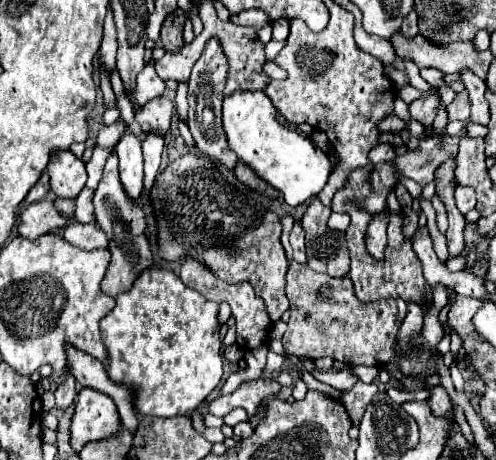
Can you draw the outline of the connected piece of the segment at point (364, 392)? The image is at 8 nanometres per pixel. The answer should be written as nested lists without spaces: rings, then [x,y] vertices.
[[[357,381],[353,385],[351,391],[347,391],[343,395],[343,405],[351,417],[353,423],[359,423],[361,421],[361,413],[365,413],[365,405],[369,405],[369,399],[377,393],[377,385],[375,383],[363,383],[363,381]]]

